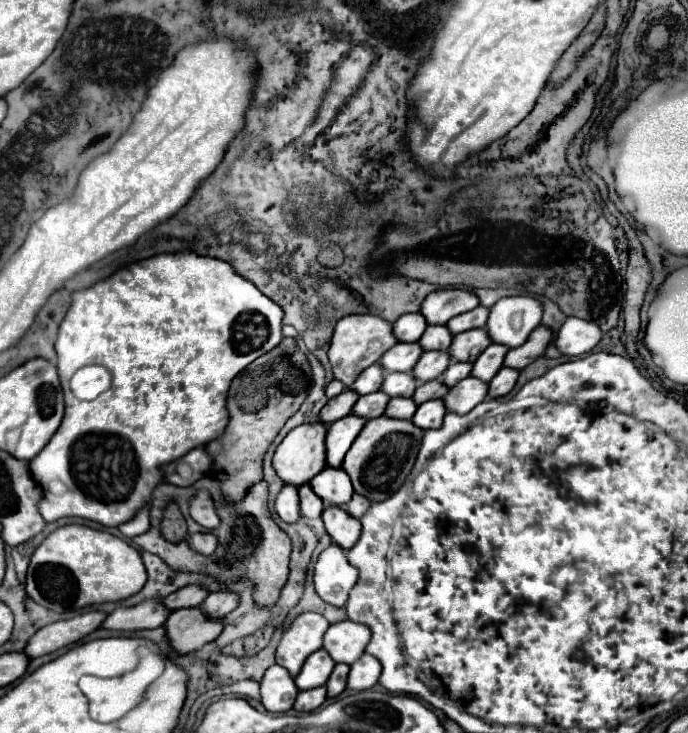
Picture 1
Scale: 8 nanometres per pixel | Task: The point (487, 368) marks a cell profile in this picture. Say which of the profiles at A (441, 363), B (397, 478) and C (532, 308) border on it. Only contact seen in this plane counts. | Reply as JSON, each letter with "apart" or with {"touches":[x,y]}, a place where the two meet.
{"A":"apart","B":"apart","C":{"touches":[501,343]}}

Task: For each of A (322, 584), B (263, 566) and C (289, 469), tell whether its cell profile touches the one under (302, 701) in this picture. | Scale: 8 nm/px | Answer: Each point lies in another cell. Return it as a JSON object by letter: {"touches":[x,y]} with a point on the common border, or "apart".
{"A":"apart","B":"apart","C":"apart"}

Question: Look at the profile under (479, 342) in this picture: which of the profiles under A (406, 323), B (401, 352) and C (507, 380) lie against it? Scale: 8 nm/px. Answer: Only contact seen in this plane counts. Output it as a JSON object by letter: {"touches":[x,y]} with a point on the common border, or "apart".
{"A":"apart","B":"apart","C":"apart"}

